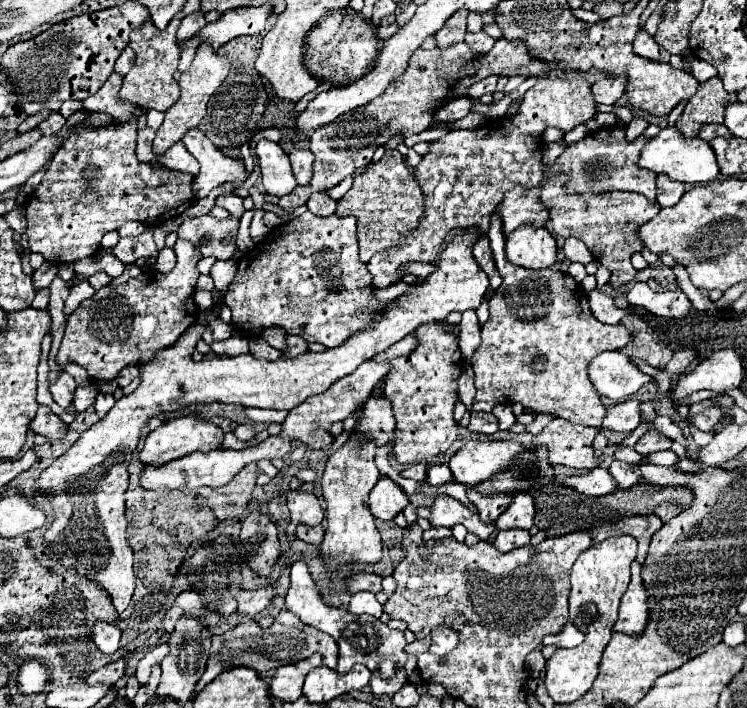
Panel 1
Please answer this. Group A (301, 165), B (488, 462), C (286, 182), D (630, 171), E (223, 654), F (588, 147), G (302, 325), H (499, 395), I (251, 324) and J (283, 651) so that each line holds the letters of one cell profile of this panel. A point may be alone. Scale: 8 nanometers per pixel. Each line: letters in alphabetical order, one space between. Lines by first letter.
A
B
C
D F
E J
G I
H

